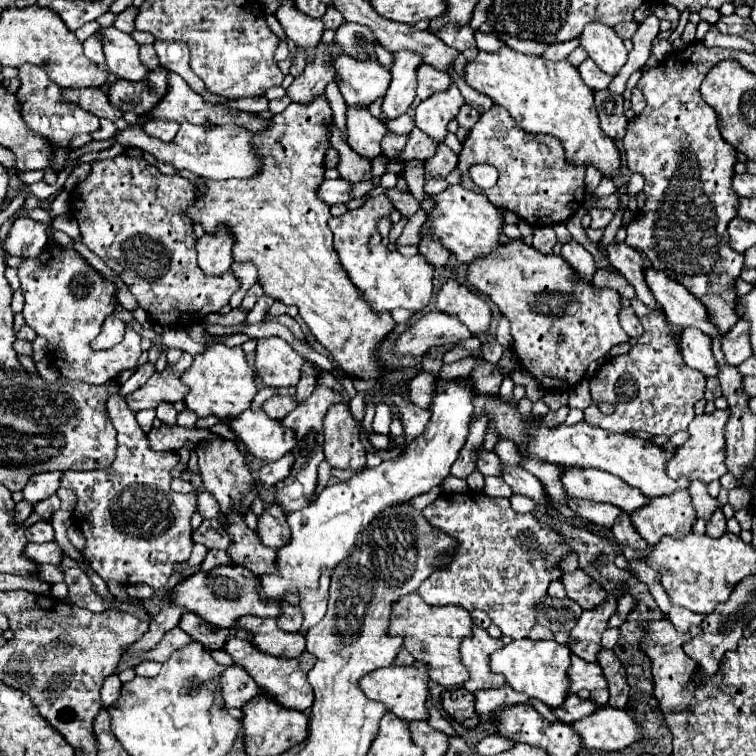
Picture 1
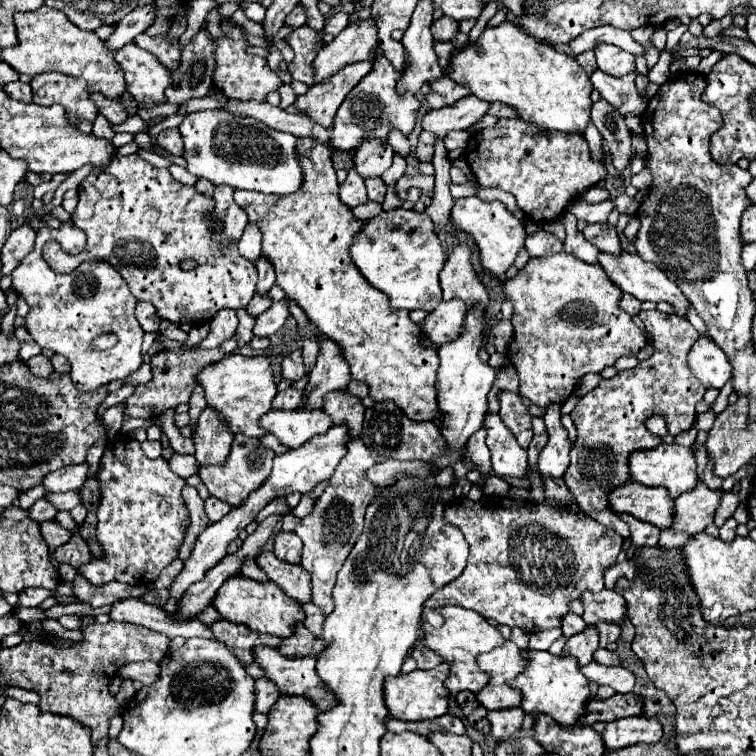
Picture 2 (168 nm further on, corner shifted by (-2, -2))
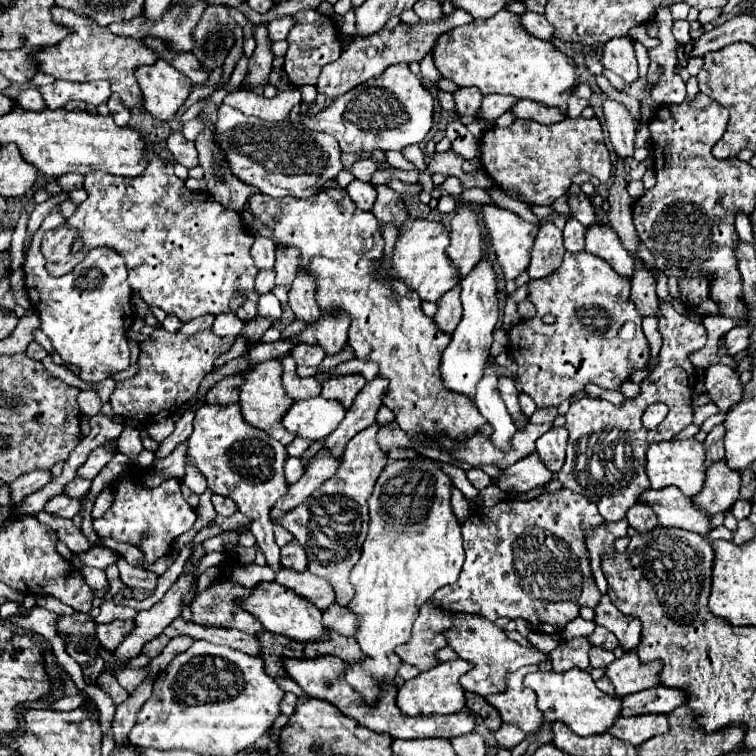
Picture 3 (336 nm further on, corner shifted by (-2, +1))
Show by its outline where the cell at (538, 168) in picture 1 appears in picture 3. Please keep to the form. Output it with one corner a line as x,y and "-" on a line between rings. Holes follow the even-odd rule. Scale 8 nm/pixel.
568,117
554,125
516,119
506,129
488,129
482,137
480,151
480,161
494,183
512,191
514,199
530,205
552,205
554,199
566,193
566,189
572,185
570,179
580,171
596,175
600,183
606,183
612,177
610,153
604,145
602,125
596,117

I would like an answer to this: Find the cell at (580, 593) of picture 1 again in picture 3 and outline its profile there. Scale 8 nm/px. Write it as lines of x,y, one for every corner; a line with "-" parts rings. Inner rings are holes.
608,595
602,597
598,609
596,609
596,625
604,625
606,629
610,629
620,645
624,647
624,651
634,651
640,645
640,619
636,617
626,617
622,611
618,611
612,601
608,599

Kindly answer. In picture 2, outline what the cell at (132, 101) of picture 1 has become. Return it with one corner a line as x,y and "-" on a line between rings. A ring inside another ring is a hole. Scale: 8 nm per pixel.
202,30
190,40
188,54
182,56
180,66
172,72
174,84
166,90
166,102
184,104
190,98
204,98
212,90
214,48
202,36

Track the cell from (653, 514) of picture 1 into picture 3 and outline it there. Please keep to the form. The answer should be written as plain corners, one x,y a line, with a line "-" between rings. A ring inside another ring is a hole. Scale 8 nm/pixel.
726,459
716,461
706,471
704,489
694,497
694,503
716,515
728,511
740,497
740,471
730,469

